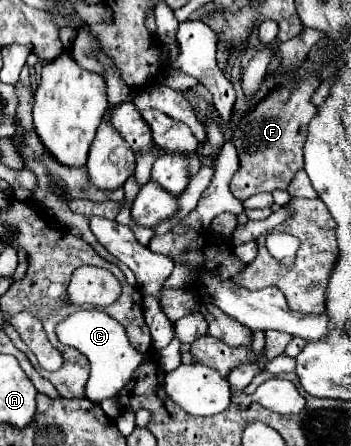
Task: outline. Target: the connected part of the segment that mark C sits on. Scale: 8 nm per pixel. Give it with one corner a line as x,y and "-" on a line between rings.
79,308
75,314
71,314
67,320
63,320
57,326
57,338
63,344
75,346
79,352
87,356
91,364
91,376
89,376
85,390
91,402
101,402
105,398
115,396
131,380
133,372
145,360
145,354
141,354
129,344
125,328
101,310
81,310

